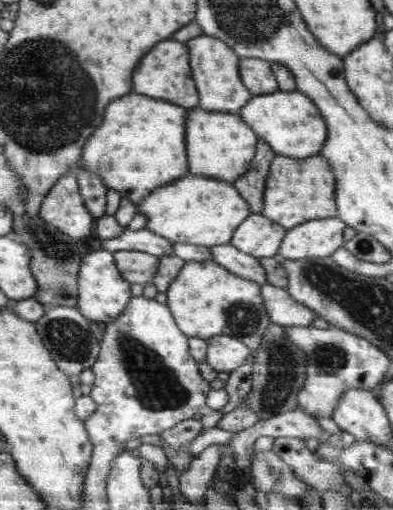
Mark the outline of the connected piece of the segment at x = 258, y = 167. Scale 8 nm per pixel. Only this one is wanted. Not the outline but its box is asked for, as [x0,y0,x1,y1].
[234,140,274,213]

